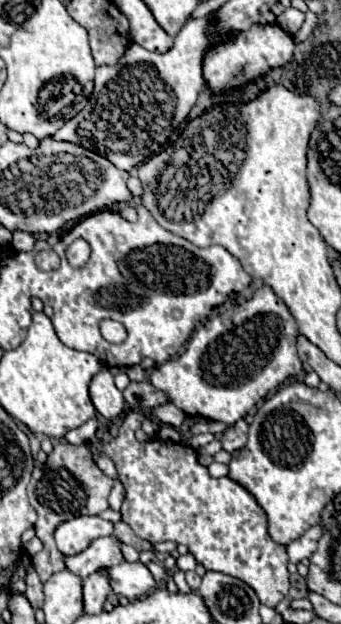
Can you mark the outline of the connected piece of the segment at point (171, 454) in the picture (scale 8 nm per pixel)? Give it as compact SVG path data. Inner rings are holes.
M131 410L111 442L97 440L89 444L93 460L105 454L117 466L121 484L125 486L123 522L151 544L165 540L185 544L207 570L247 582L257 592L261 604L275 608L289 592L289 556L283 544L269 538L267 514L253 494L231 478L211 478L207 468L197 462L195 450L185 444L157 440L139 444L133 432L141 422L143 414Z

